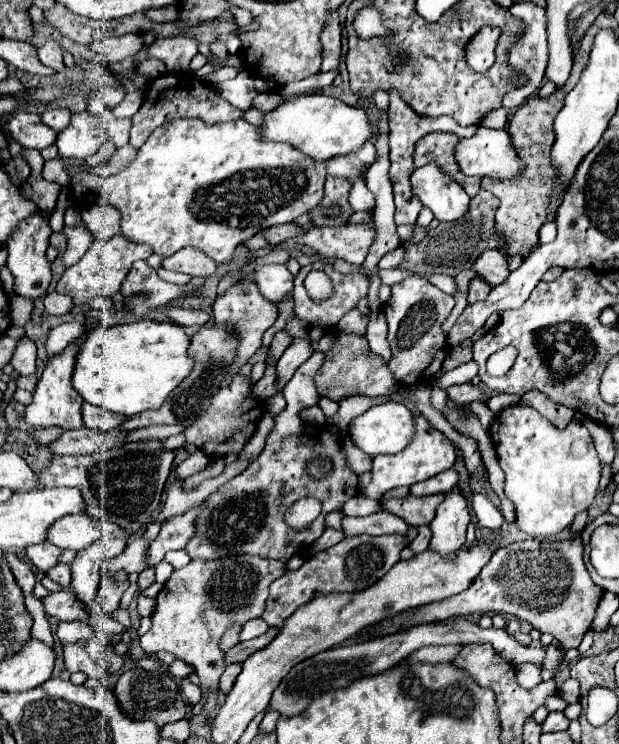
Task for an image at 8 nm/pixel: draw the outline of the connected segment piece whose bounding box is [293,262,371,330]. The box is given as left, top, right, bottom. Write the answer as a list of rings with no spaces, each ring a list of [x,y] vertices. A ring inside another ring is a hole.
[[[313,262],[313,264],[309,264],[309,266],[303,266],[303,268],[299,270],[299,274],[295,276],[295,290],[293,290],[293,300],[295,300],[295,316],[297,316],[299,320],[307,322],[309,326],[319,324],[323,330],[333,330],[333,328],[337,326],[337,322],[339,322],[339,320],[341,320],[341,318],[343,318],[349,310],[353,310],[361,298],[367,298],[369,284],[371,284],[371,280],[369,280],[369,276],[367,276],[367,274],[341,274],[341,272],[333,270],[333,266],[331,266],[331,264]],[[309,270],[323,270],[323,272],[325,272],[325,274],[329,274],[329,278],[333,280],[335,294],[333,294],[327,302],[323,302],[323,304],[315,304],[315,302],[307,296],[307,292],[305,292],[303,280],[305,280],[305,276],[307,276],[307,272],[309,272]]]

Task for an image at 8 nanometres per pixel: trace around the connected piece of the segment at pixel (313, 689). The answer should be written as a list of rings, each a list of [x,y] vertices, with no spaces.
[[[457,618],[453,624],[419,624],[419,626],[411,626],[411,628],[405,628],[401,632],[389,634],[389,636],[379,636],[379,638],[365,640],[365,642],[351,644],[351,646],[329,648],[325,652],[319,652],[319,654],[303,660],[301,664],[293,666],[291,672],[275,688],[273,698],[271,698],[269,706],[265,708],[265,712],[277,710],[281,716],[297,716],[311,704],[313,698],[317,698],[317,696],[321,696],[329,690],[347,688],[355,680],[383,674],[385,670],[397,666],[403,658],[407,658],[411,652],[415,652],[423,646],[429,646],[429,644],[471,644],[471,642],[489,642],[489,644],[493,644],[497,654],[501,658],[509,660],[509,664],[531,662],[531,664],[541,668],[543,660],[545,660],[545,650],[543,648],[521,646],[513,636],[507,634],[507,630],[497,630],[497,628],[483,630],[475,622],[469,622],[465,618]]]

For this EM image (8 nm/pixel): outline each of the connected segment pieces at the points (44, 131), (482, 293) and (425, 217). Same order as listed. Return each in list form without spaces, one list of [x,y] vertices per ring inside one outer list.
[[[15,112],[11,114],[5,122],[3,128],[7,132],[11,132],[11,136],[15,140],[21,142],[23,148],[49,148],[57,142],[57,132],[53,132],[53,128],[41,124],[39,114],[33,112]]]
[[[475,276],[475,278],[471,280],[469,292],[467,292],[467,302],[473,304],[473,302],[477,302],[477,300],[485,300],[489,292],[491,292],[491,286],[489,286],[485,280],[481,280],[479,276]]]
[[[423,207],[421,209],[421,211],[419,212],[417,220],[414,224],[414,230],[413,230],[412,235],[407,240],[402,241],[401,244],[404,244],[412,239],[414,232],[415,232],[415,229],[417,227],[426,227],[431,223],[431,221],[433,219],[434,219],[434,214],[431,212],[431,210],[429,210],[427,207]]]

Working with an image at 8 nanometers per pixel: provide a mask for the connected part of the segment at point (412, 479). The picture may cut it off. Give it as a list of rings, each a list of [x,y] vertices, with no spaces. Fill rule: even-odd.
[[[417,418],[417,424],[415,426],[417,426],[415,436],[413,436],[411,444],[403,452],[393,454],[393,456],[375,456],[373,458],[373,468],[371,468],[373,480],[363,490],[365,496],[375,498],[375,500],[381,500],[381,496],[387,490],[391,490],[391,488],[397,488],[397,486],[413,486],[413,484],[417,484],[421,480],[427,480],[427,478],[437,476],[443,470],[449,470],[455,464],[455,458],[457,458],[455,446],[437,428],[433,428],[425,418]]]

